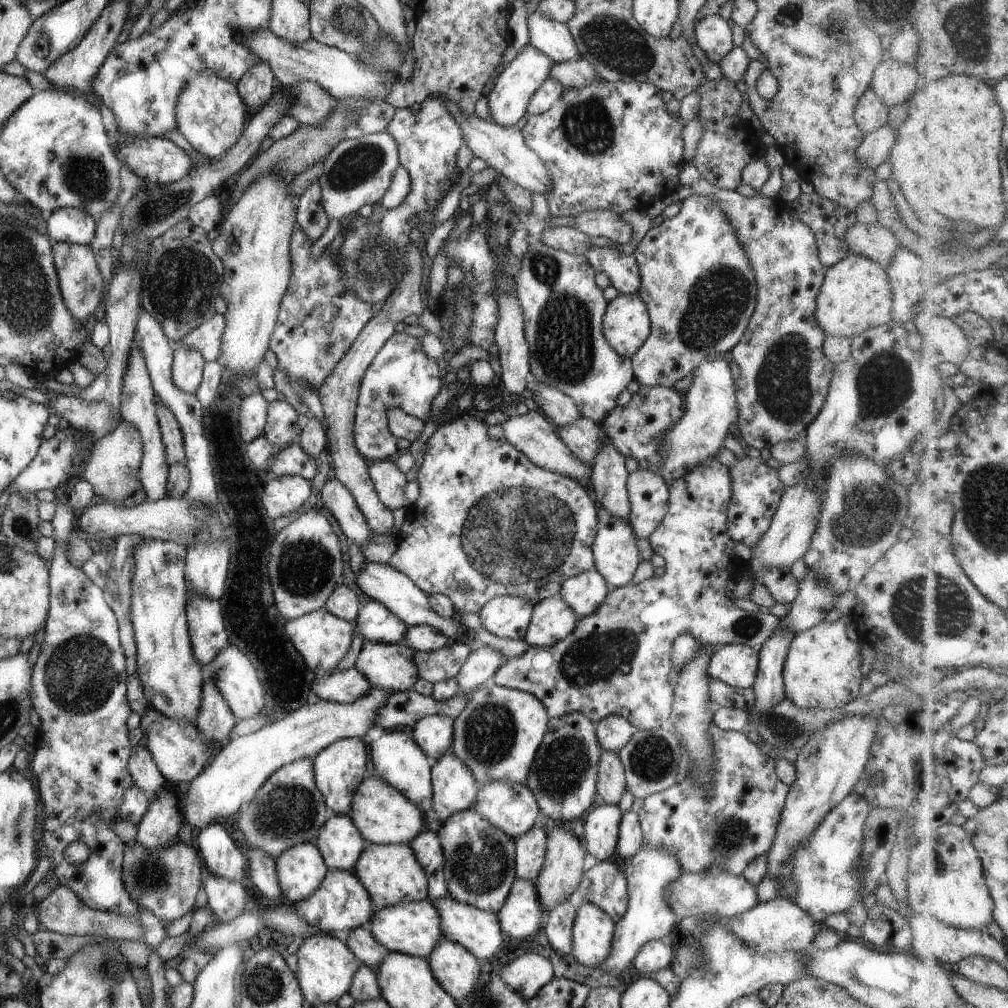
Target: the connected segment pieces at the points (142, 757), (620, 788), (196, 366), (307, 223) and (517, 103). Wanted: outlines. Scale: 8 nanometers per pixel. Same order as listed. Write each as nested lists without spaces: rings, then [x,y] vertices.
[[[138,744],[133,748],[129,758],[129,771],[134,784],[138,785],[148,797],[157,794],[158,790],[162,790],[168,783],[158,770],[156,761],[146,746]]]
[[[603,751],[597,772],[597,794],[606,804],[618,804],[627,788],[625,768],[617,751]]]
[[[188,345],[175,346],[171,375],[176,386],[187,393],[194,393],[203,379],[205,358],[200,351]]]
[[[314,181],[296,203],[297,226],[314,242],[326,232],[329,218],[321,205],[321,186]]]
[[[528,43],[517,52],[515,58],[507,64],[506,68],[496,78],[496,84],[488,95],[490,117],[498,125],[510,127],[524,116],[532,95],[542,86],[549,77],[550,69],[554,63],[546,54]]]

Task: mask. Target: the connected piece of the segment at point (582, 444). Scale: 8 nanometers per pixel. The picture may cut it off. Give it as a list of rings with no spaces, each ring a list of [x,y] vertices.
[[[580,415],[572,424],[558,428],[561,439],[571,451],[585,463],[593,467],[593,460],[601,445],[602,428],[586,415]]]

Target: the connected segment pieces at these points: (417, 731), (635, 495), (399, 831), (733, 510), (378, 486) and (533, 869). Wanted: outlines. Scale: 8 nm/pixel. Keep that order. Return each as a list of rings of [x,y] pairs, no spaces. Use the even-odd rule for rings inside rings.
[[[444,715],[423,716],[413,726],[413,739],[432,760],[440,758],[452,746],[453,718]]]
[[[638,469],[636,472],[628,475],[627,489],[631,508],[629,510],[629,523],[632,525],[635,536],[646,541],[662,522],[668,510],[669,484],[660,474]]]
[[[375,774],[365,778],[352,797],[350,817],[367,843],[387,845],[392,843],[409,844],[420,831],[427,828],[423,810],[409,801],[397,788],[390,786],[382,777]]]
[[[736,456],[729,468],[732,496],[727,510],[727,527],[730,538],[742,542],[753,549],[766,530],[770,528],[774,513],[778,510],[785,486],[779,479],[776,469],[771,468],[761,458]]]
[[[392,460],[374,461],[373,464],[369,465],[369,473],[380,500],[391,511],[406,506],[406,477]]]
[[[539,825],[515,838],[515,875],[536,882],[547,851],[546,830]]]

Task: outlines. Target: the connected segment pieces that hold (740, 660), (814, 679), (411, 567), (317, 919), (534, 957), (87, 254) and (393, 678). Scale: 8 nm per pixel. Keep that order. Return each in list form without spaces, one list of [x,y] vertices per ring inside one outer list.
[[[732,643],[718,647],[710,657],[708,674],[734,688],[748,688],[755,683],[759,651]]]
[[[843,614],[835,621],[820,621],[800,631],[790,643],[783,666],[785,698],[794,706],[807,709],[834,710],[858,698],[862,681],[861,643],[848,637],[846,627],[851,615]]]
[[[461,412],[457,417],[443,421],[427,438],[422,451],[423,462],[417,472],[417,481],[420,487],[416,500],[406,508],[405,520],[396,535],[396,551],[390,558],[390,564],[400,572],[407,574],[412,582],[416,583],[428,596],[434,593],[442,593],[453,602],[456,614],[477,613],[491,598],[508,595],[520,597],[533,604],[538,600],[538,590],[549,582],[563,583],[567,578],[576,576],[581,572],[595,568],[595,558],[592,545],[598,532],[597,506],[592,494],[589,494],[581,484],[570,477],[560,473],[547,471],[545,468],[536,466],[523,452],[520,452],[508,440],[502,438],[492,440],[486,434],[488,425],[482,420]]]
[[[328,869],[320,886],[308,898],[289,904],[289,907],[314,929],[335,935],[342,935],[358,928],[358,925],[369,924],[375,913],[368,891],[355,873],[336,869]]]
[[[524,954],[502,968],[500,978],[527,1002],[554,977],[552,963],[540,954]]]
[[[58,241],[52,247],[52,256],[64,304],[74,315],[77,323],[84,326],[83,322],[88,316],[98,314],[101,311],[105,296],[103,291],[104,277],[97,265],[95,254],[89,244],[79,245]]]
[[[364,639],[355,667],[367,675],[372,687],[410,691],[419,678],[412,652],[406,645]]]

